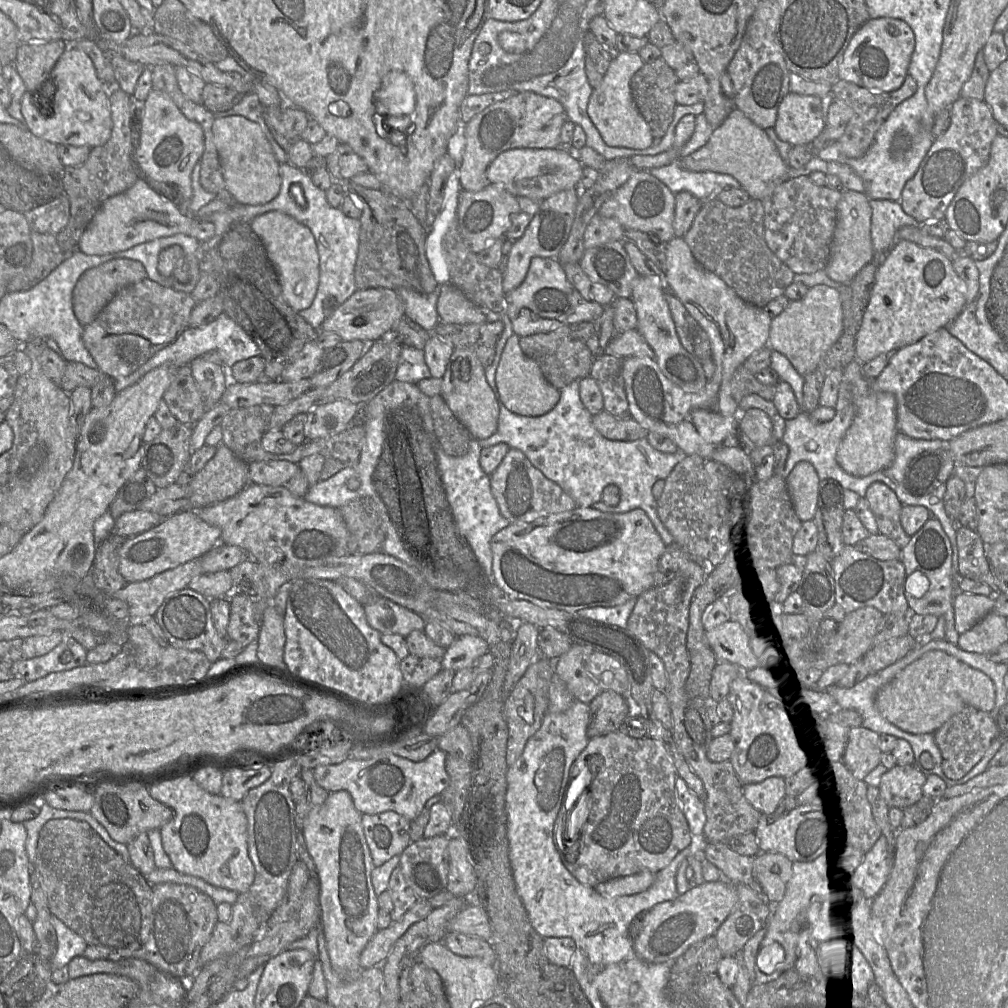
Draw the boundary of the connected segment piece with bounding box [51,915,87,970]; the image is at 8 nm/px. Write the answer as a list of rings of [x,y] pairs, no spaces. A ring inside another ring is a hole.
[[[51,916],[51,922],[57,934],[57,948],[51,958],[55,970],[67,966],[74,957],[83,955],[87,943],[56,916]]]

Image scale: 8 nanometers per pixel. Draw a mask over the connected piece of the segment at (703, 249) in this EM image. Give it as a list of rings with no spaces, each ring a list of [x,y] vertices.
[[[716,198],[703,201],[683,239],[704,269],[719,276],[742,300],[751,305],[766,306],[774,298],[784,295],[786,288],[794,282],[795,273],[769,249],[765,241],[762,200],[751,199],[739,207],[727,206]]]

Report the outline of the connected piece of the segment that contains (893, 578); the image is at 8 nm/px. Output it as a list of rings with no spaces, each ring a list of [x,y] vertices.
[[[844,545],[832,560],[836,603],[846,613],[863,607],[874,607],[882,614],[910,615],[905,597],[905,567],[901,560],[882,561],[859,551],[855,546]]]

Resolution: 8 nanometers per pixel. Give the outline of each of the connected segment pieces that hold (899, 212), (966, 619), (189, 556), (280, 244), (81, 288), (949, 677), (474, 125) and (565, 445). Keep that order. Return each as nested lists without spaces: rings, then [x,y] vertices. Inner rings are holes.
[[[870,200],[872,209],[871,240],[875,253],[873,262],[879,263],[896,242],[897,231],[905,226],[919,225],[907,215],[899,202]]]
[[[957,593],[954,596],[953,608],[955,628],[959,634],[971,629],[988,613],[994,610],[994,596]]]
[[[196,510],[180,511],[124,542],[119,550],[119,573],[127,583],[147,580],[156,574],[201,558],[220,542],[220,537],[221,530],[204,522]]]
[[[279,211],[256,216],[251,222],[251,227],[263,242],[268,258],[278,273],[286,302],[296,312],[309,308],[319,285],[319,255],[310,229]]]
[[[115,258],[86,270],[78,279],[73,290],[73,311],[82,326],[91,323],[102,308],[123,287],[147,277],[143,264],[129,258]]]
[[[932,650],[906,666],[877,693],[875,704],[890,723],[909,734],[934,733],[967,706],[990,712],[995,706],[995,687],[981,671],[942,650]]]
[[[518,92],[496,102],[465,125],[466,146],[459,165],[459,182],[463,190],[478,192],[490,184],[486,170],[502,152],[514,148],[556,149],[562,147],[560,133],[567,115],[562,104],[554,98],[535,92]]]
[[[505,312],[489,315],[489,320],[500,320],[504,325],[501,337],[495,345],[493,362],[485,369],[487,382],[499,405],[499,419],[497,430],[492,436],[477,440],[480,447],[506,443],[510,448],[520,450],[546,478],[558,484],[577,506],[592,507],[610,513],[625,513],[640,508],[647,514],[666,546],[673,543],[672,535],[658,517],[657,502],[651,490],[656,481],[665,480],[673,468],[688,455],[681,449],[675,453],[660,452],[646,438],[612,441],[601,436],[593,425],[593,416],[580,400],[578,380],[561,389],[557,405],[542,416],[521,416],[509,411],[500,400],[495,375],[506,342],[514,334],[512,323]],[[607,485],[616,485],[619,488],[620,501],[616,506],[606,505],[602,501],[602,491]]]

